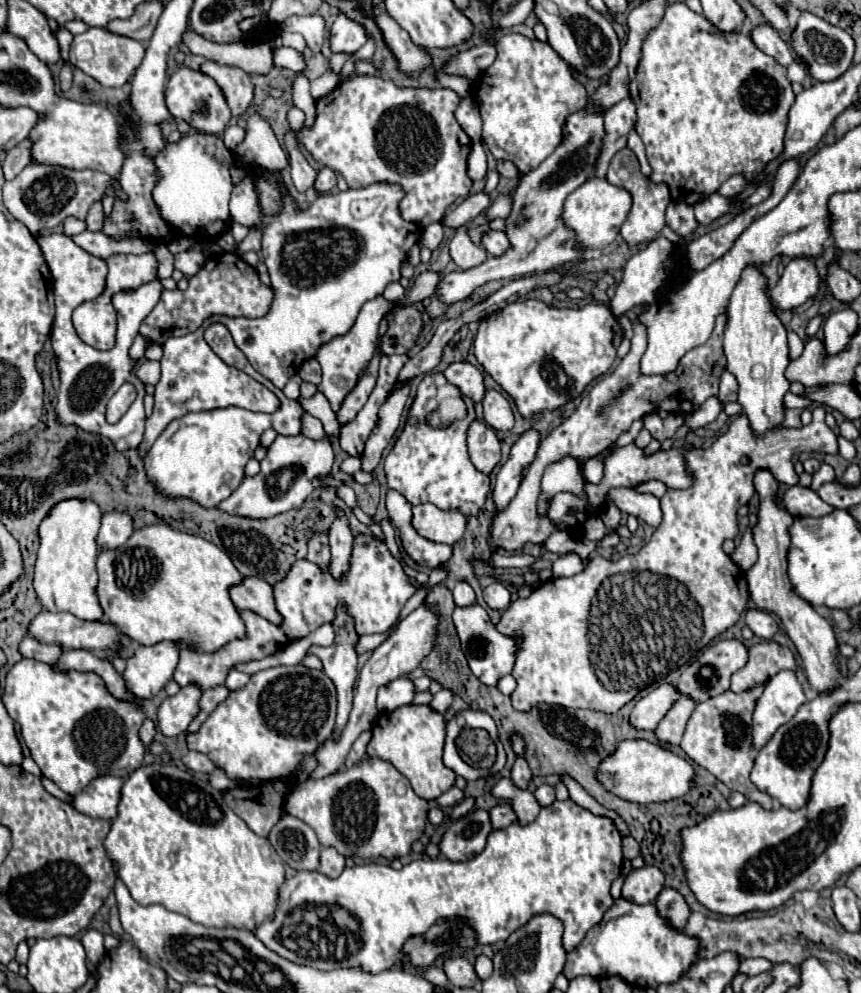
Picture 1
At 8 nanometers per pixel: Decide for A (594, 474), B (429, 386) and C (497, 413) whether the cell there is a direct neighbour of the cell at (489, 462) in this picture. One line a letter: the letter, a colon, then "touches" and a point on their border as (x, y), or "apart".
A: apart
B: touches (468, 452)
C: touches (490, 426)

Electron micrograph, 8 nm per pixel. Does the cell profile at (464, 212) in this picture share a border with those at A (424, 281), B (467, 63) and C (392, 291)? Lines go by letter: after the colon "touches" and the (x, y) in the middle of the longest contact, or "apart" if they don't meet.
A: apart
B: apart
C: apart

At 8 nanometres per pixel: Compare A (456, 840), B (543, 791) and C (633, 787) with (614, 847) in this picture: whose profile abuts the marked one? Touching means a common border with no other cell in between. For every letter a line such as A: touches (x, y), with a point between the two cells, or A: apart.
A: touches (468, 858)
B: touches (549, 804)
C: apart

